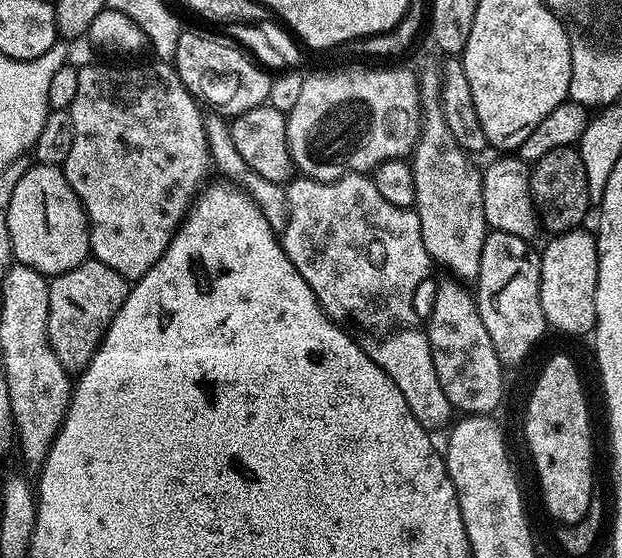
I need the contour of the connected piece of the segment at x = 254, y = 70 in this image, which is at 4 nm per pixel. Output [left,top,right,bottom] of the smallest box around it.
[174,31,272,118]

